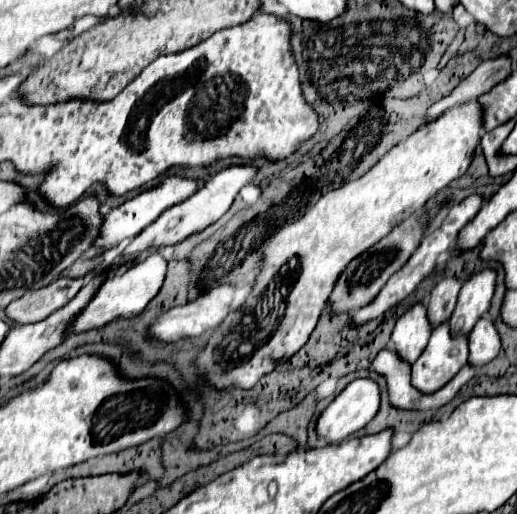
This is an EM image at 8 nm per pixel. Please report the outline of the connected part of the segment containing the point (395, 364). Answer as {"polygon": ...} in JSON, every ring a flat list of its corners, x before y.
{"polygon":[[383,348,375,356,371,366,375,368,375,372,387,378,391,404,403,410,439,408,447,404,475,374,475,368,471,364,465,364,465,368,461,368,461,372,457,372,457,376,453,376,453,380,445,384,445,388,439,388,437,392,431,392,431,396,425,396,423,392,417,392,417,388,413,388,411,384,411,364,405,364,405,360,397,358,391,348]]}

